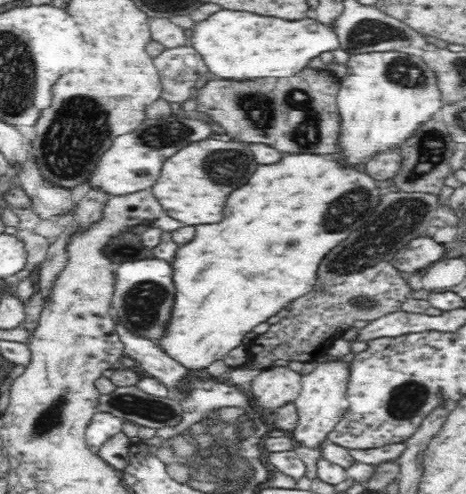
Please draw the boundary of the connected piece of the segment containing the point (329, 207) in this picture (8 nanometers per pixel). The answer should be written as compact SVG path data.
M320 153L283 154L279 164L259 166L255 170L255 174L249 178L249 182L245 186L237 188L229 196L227 206L225 206L225 216L223 216L221 224L201 224L201 226L197 226L197 234L193 236L193 240L177 248L175 258L170 263L173 267L172 281L176 288L175 298L173 298L172 318L168 323L167 335L159 339L159 347L170 358L179 362L189 371L207 369L214 362L224 360L230 351L243 344L244 337L252 332L255 326L268 322L271 316L275 316L278 312L283 311L285 305L291 304L293 300L301 298L313 290L313 287L316 286L318 270L323 257L332 248L341 244L347 236L356 231L371 216L371 212L380 203L383 191L377 187L372 176L363 174L363 172L357 172L355 166L333 162L333 158L327 158L327 156L323 158L323 155Z

